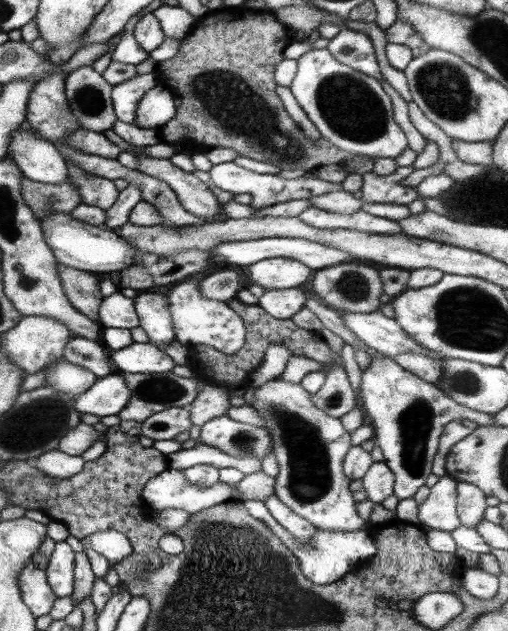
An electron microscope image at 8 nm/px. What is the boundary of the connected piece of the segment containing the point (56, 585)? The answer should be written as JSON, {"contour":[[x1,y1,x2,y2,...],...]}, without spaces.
{"contour":[[66,541,56,542,49,566,44,570,49,586,59,598,73,594,75,555]]}

